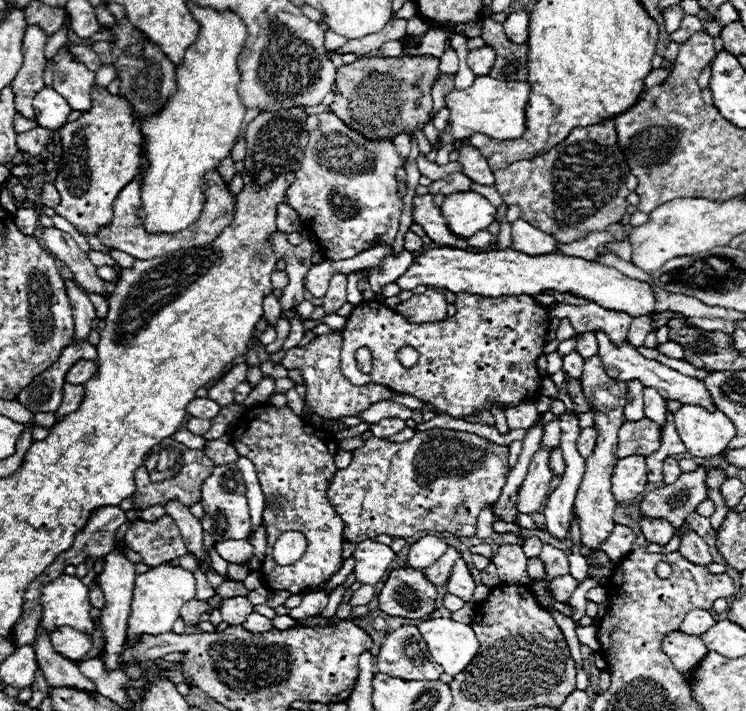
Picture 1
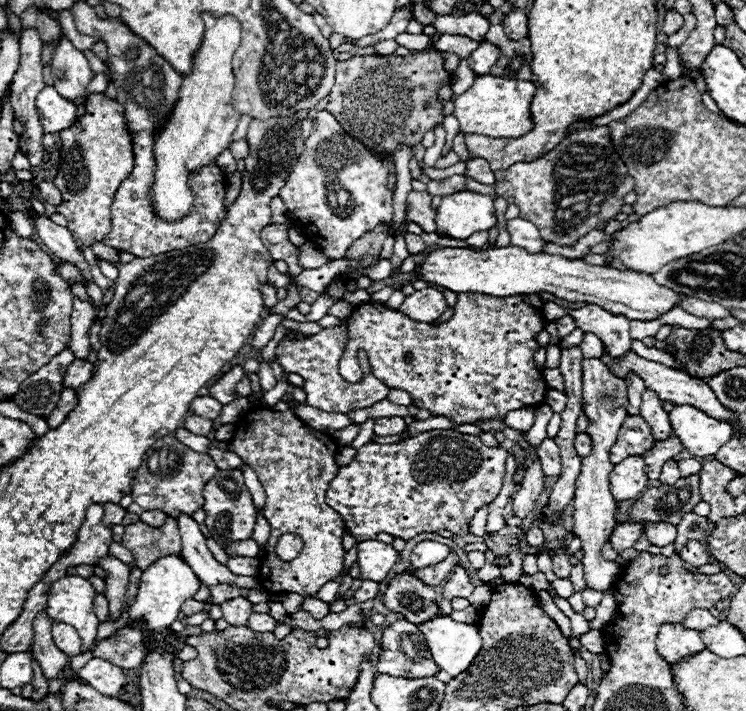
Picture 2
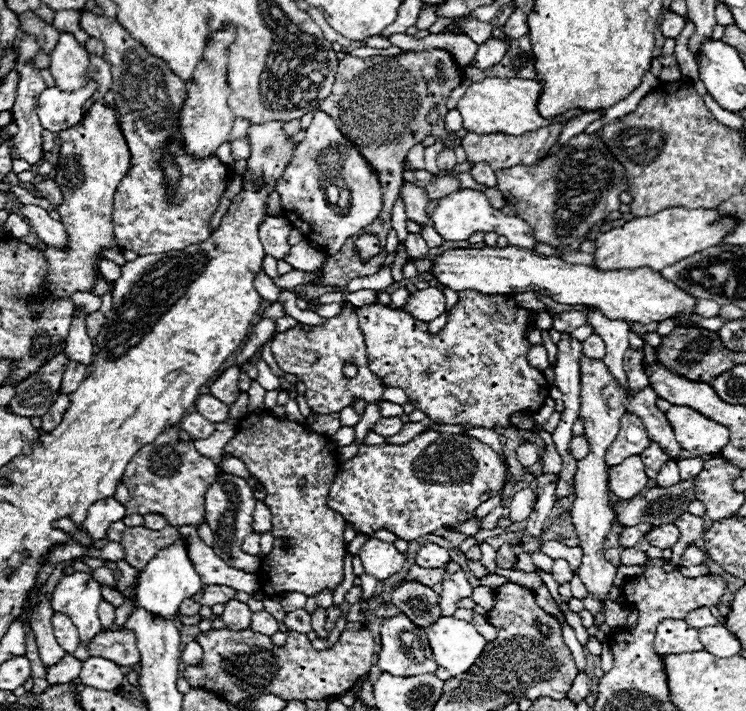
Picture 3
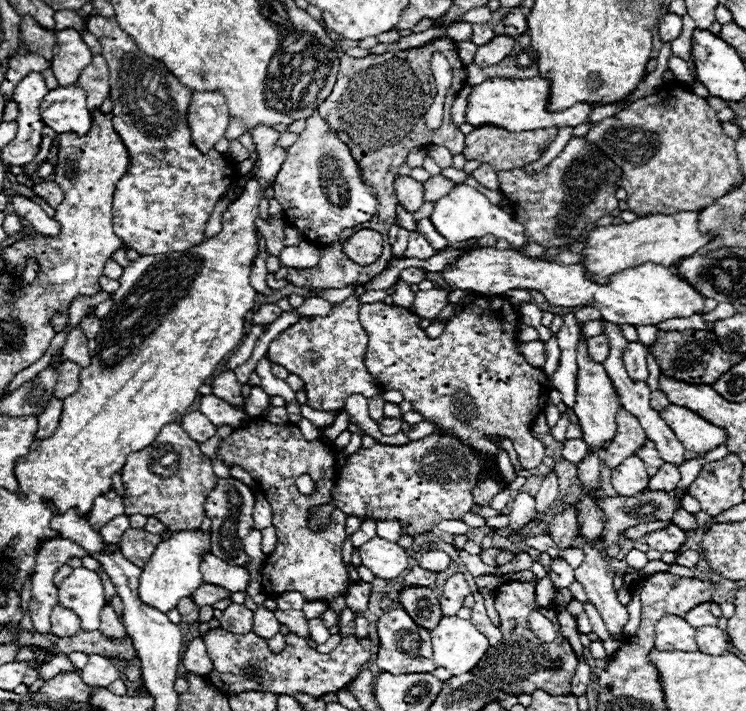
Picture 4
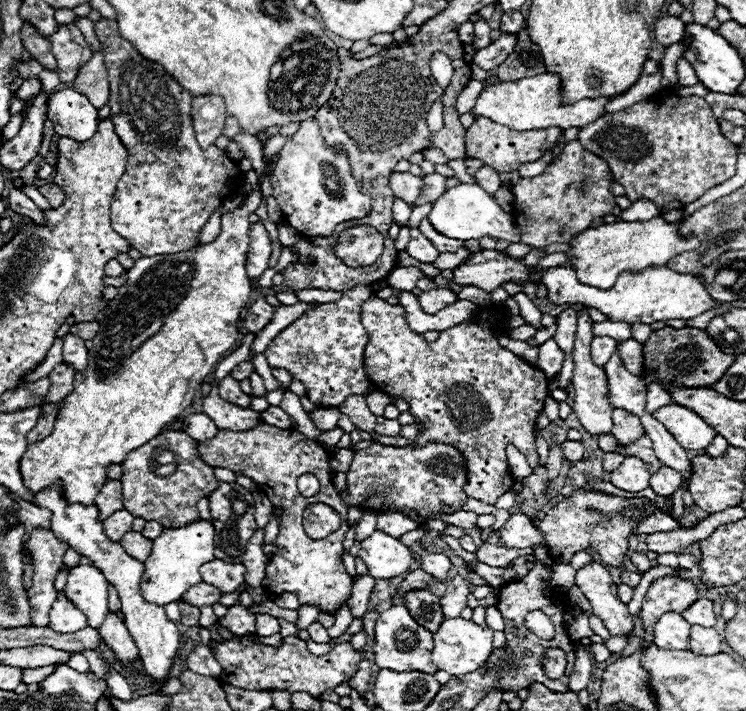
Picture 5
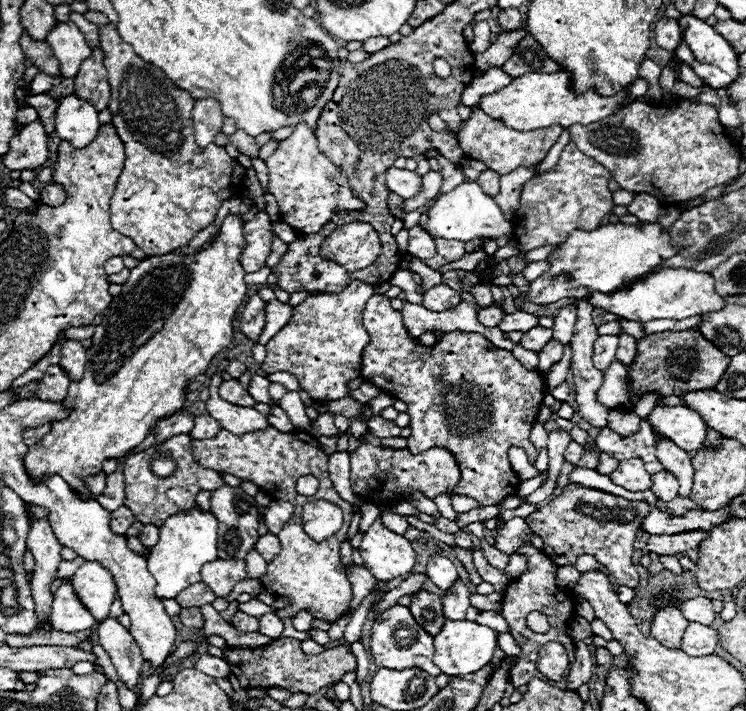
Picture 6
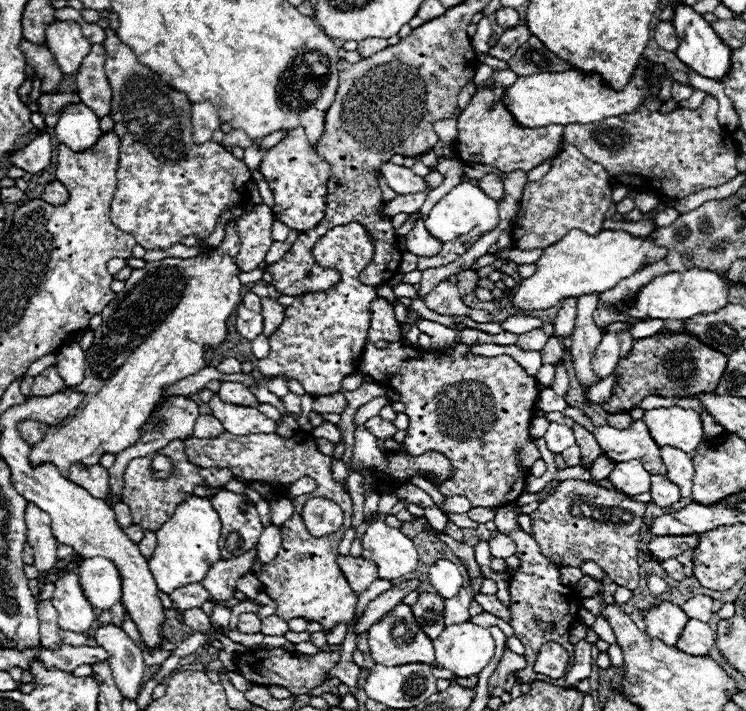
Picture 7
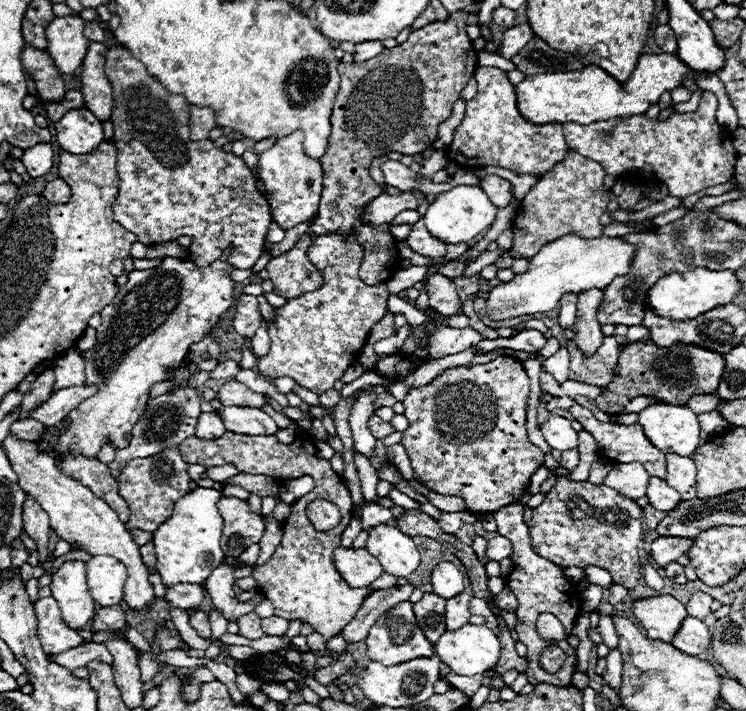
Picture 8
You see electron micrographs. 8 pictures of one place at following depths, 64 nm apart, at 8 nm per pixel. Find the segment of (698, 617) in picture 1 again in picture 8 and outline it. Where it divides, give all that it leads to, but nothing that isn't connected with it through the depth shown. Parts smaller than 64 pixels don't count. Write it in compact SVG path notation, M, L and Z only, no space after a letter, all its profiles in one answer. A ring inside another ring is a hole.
M696 592L696 594L690 598L690 602L686 604L688 614L690 614L690 616L700 616L700 620L702 620L704 616L710 614L710 604L712 604L712 602L714 602L714 598L712 598L710 594L706 594L706 592Z

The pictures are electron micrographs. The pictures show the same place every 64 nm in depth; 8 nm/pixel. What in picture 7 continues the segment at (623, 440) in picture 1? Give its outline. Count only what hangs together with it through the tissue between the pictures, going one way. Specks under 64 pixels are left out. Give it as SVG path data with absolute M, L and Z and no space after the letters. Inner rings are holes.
M628 412L608 414L608 424L612 424L614 428L628 428L628 424L632 424L632 418L630 418ZM598 456L598 460L592 464L592 468L590 468L590 474L592 474L592 480L604 480L604 478L608 478L608 474L612 472L612 468L614 468L614 464L616 462L612 462L612 460L608 460L608 456Z

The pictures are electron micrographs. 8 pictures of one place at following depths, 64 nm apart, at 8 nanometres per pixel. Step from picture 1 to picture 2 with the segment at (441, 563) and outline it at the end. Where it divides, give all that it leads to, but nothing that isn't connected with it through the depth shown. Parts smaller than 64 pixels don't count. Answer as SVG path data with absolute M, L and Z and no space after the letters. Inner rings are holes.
M450 552L450 556L444 560L444 562L440 562L440 564L436 564L436 566L428 566L428 568L414 568L412 570L412 574L416 576L416 578L420 578L424 584L428 584L428 586L438 586L438 584L442 584L446 578L448 578L448 574L450 574L450 570L452 570L452 566L456 564L458 560L456 560L456 556Z

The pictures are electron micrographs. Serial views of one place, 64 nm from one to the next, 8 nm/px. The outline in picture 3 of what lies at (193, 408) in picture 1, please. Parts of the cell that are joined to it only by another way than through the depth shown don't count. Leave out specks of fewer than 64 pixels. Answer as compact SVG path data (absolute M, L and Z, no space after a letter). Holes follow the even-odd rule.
M211 394L200 395L200 398L195 402L195 406L198 406L198 408L196 408L198 414L202 414L206 420L210 420L210 422L214 422L214 424L230 420L228 406Z

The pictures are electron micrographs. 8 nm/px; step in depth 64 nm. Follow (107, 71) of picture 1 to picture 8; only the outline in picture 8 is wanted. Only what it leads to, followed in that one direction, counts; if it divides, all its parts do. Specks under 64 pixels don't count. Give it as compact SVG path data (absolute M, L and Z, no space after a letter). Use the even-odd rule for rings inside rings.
M86 108L70 110L56 122L56 140L70 154L90 154L104 140L102 122Z

